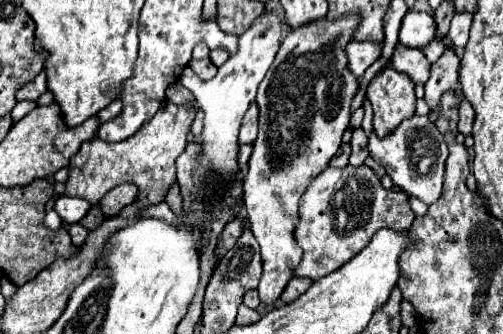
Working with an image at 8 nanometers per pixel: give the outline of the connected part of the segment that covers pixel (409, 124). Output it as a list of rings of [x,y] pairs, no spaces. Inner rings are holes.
[[[415,114],[411,118],[405,118],[385,138],[379,138],[377,132],[373,130],[369,136],[369,152],[373,160],[385,168],[391,180],[397,186],[401,186],[407,194],[417,196],[427,206],[441,196],[443,172],[445,172],[445,160],[449,156],[449,148],[441,132],[437,132],[437,126],[429,120],[429,116]]]

